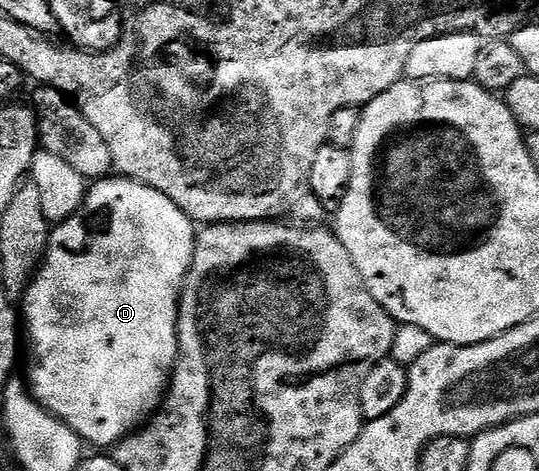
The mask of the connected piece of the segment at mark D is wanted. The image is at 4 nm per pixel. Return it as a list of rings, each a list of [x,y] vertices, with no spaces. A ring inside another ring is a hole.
[[[125,177],[99,179],[87,190],[78,214],[57,224],[50,232],[46,246],[46,258],[38,268],[37,275],[30,283],[20,303],[20,315],[24,320],[24,335],[30,338],[30,375],[28,386],[35,399],[64,425],[71,427],[87,444],[95,443],[95,448],[110,449],[124,436],[138,430],[159,407],[166,397],[172,382],[174,363],[178,359],[178,300],[182,297],[182,287],[186,274],[190,271],[194,256],[195,224],[164,193],[148,185]]]

